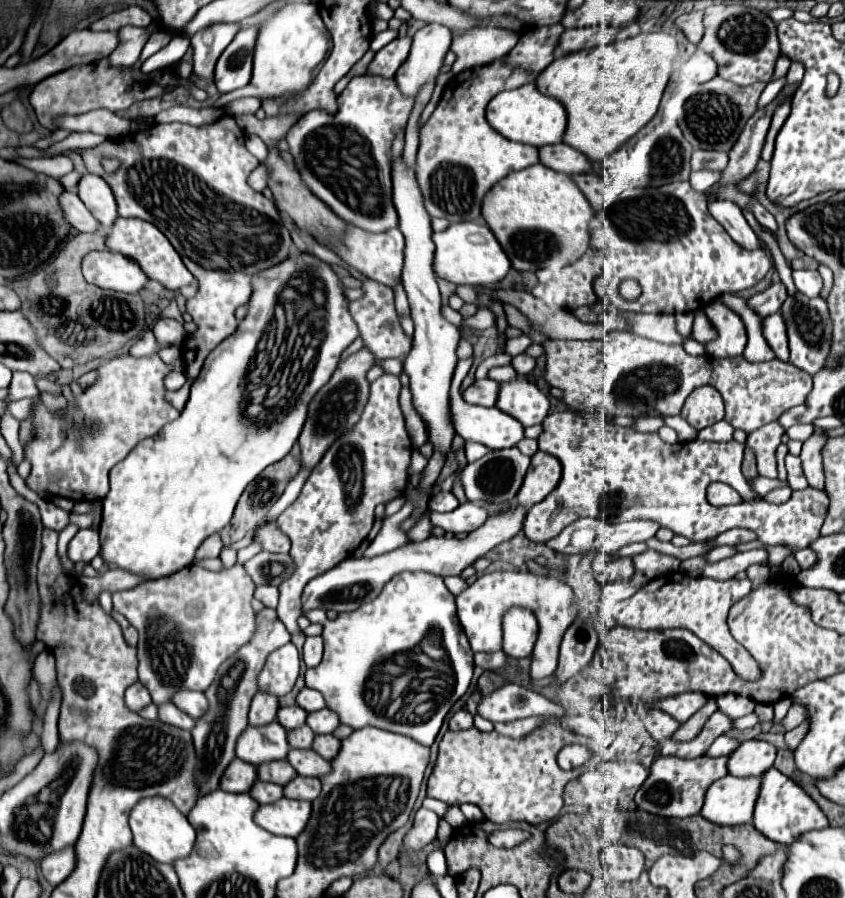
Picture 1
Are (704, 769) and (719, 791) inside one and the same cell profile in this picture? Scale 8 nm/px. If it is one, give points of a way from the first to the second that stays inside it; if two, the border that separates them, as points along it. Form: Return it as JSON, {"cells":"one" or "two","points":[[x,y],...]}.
{"cells":"two","points":[[701,815],[706,790],[715,781],[718,781],[720,778],[723,778],[724,776],[726,776],[726,774],[729,773]]}

